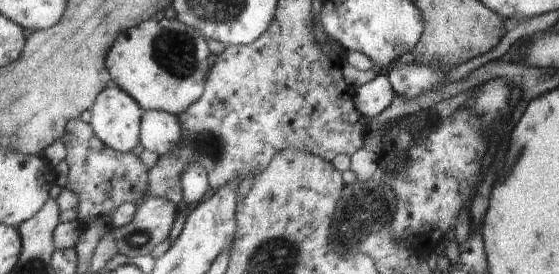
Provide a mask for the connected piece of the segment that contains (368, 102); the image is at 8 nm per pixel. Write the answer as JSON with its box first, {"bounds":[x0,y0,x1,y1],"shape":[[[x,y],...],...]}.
{"bounds":[353,72,394,120],"shape":[[[381,72],[374,80],[356,88],[353,99],[355,107],[369,120],[386,110],[392,104],[394,95],[387,73]]]}

